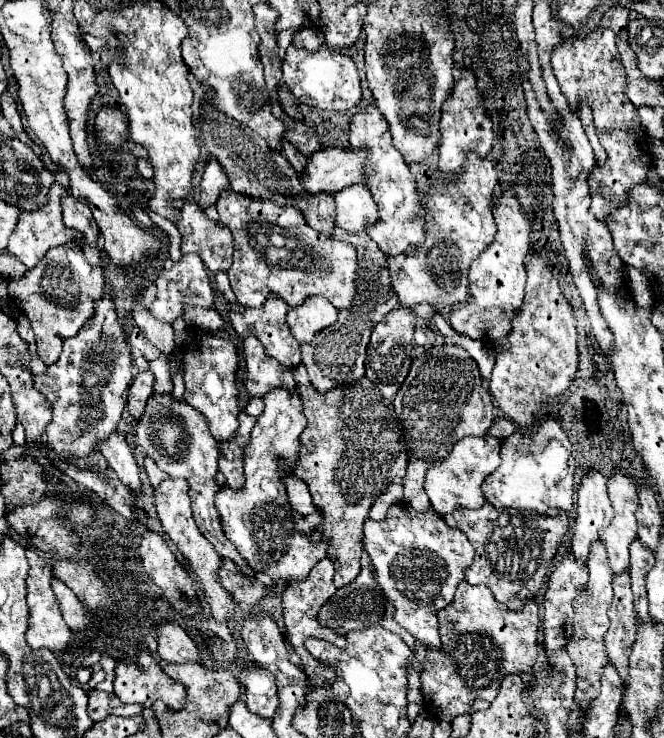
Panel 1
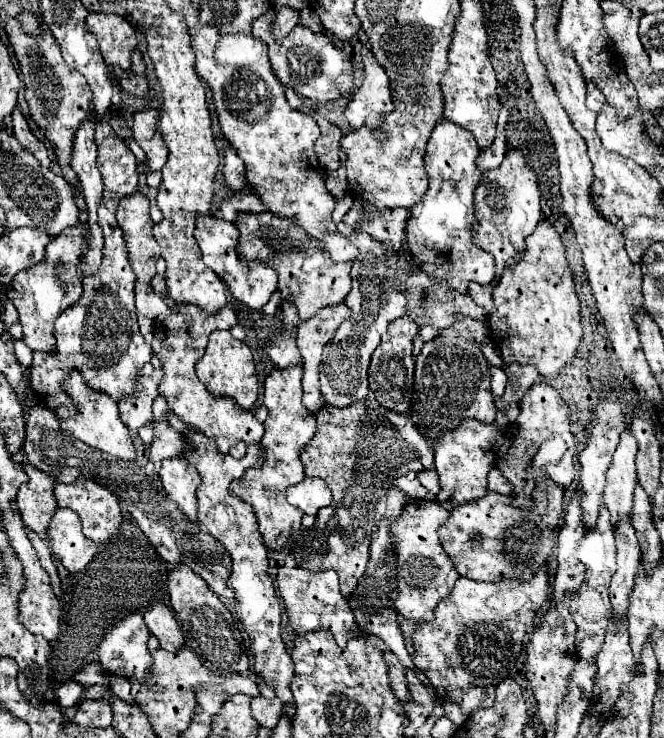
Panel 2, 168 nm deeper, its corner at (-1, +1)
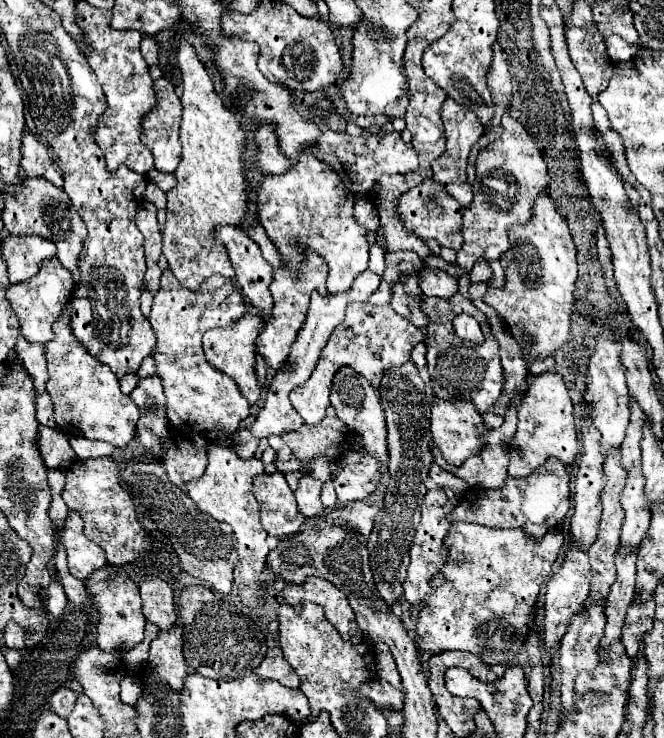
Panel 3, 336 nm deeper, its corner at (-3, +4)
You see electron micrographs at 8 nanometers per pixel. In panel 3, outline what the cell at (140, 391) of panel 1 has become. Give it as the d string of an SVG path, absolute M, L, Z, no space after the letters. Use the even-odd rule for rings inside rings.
M158 374L140 378L136 388L130 392L130 398L140 408L140 420L136 422L136 440L156 458L162 458L164 450L170 446L162 378Z

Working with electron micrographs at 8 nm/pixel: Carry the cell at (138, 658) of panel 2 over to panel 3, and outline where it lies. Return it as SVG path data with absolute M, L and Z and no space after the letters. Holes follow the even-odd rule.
M110 564L96 570L84 584L86 584L86 590L92 594L94 604L100 612L100 622L96 628L98 646L104 652L112 652L112 646L116 646L120 652L130 652L136 644L144 640L144 624L146 624L138 586L128 578L128 574L122 568L116 568Z

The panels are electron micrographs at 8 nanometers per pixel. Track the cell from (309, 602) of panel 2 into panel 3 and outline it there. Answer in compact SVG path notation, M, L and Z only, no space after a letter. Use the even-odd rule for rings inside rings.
M314 576L306 578L306 582L302 584L286 582L282 596L296 612L300 612L306 602L320 604L324 608L326 620L338 630L342 640L356 642L356 644L362 642L362 630L354 620L352 606L346 594L340 592L332 582Z

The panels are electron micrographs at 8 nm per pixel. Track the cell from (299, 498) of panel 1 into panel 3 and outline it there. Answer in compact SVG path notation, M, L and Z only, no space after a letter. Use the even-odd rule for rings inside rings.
M302 474L298 488L294 490L296 502L298 502L298 510L306 516L306 518L314 518L324 514L324 504L320 500L320 492L322 492L322 480L310 476L310 474Z

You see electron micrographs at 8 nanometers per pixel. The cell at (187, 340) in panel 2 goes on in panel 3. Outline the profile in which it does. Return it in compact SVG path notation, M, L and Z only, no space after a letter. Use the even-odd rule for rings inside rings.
M170 270L160 276L160 290L154 294L150 312L150 324L156 328L156 348L152 352L156 360L156 374L164 380L166 416L178 430L188 426L202 426L206 430L218 430L234 434L240 422L250 416L250 404L238 390L236 382L224 372L208 366L202 352L202 334L214 326L230 326L246 314L246 302L232 280L224 276L212 276L196 294L184 290Z

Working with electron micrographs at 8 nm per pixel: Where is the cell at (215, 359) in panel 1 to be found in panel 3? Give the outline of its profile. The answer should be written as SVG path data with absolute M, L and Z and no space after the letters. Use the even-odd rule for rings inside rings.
M244 314L234 326L228 328L212 328L204 334L202 338L202 348L204 348L204 356L208 360L208 364L212 364L216 370L228 374L240 388L240 392L244 394L244 398L254 404L260 394L262 394L262 384L256 378L256 360L254 360L254 350L256 350L256 336L262 332L264 322L260 320L260 316L254 314Z

